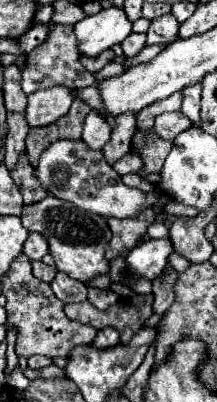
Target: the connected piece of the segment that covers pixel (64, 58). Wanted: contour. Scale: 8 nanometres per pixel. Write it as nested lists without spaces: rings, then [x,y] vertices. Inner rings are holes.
[[[55,26],[51,30],[51,34],[47,36],[47,40],[37,46],[29,56],[27,56],[27,66],[21,70],[23,72],[23,92],[31,94],[39,88],[51,88],[51,86],[69,86],[69,88],[87,88],[93,86],[97,80],[93,74],[87,74],[87,70],[83,70],[81,62],[79,62],[79,52],[75,50],[75,34],[73,34],[73,26]]]

